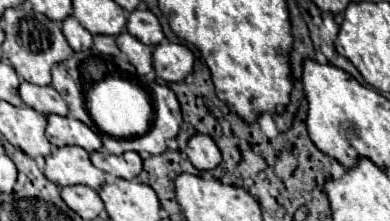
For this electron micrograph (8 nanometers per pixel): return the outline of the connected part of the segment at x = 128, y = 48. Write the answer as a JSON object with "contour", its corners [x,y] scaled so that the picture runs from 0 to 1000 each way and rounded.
{"contour":[[[310,145],[295,181],[300,181],[305,226],[346,299],[351,335],[372,344],[372,335],[387,326],[387,262],[392,262],[392,217],[387,208],[372,208],[351,172],[341,172],[331,145]]]}

